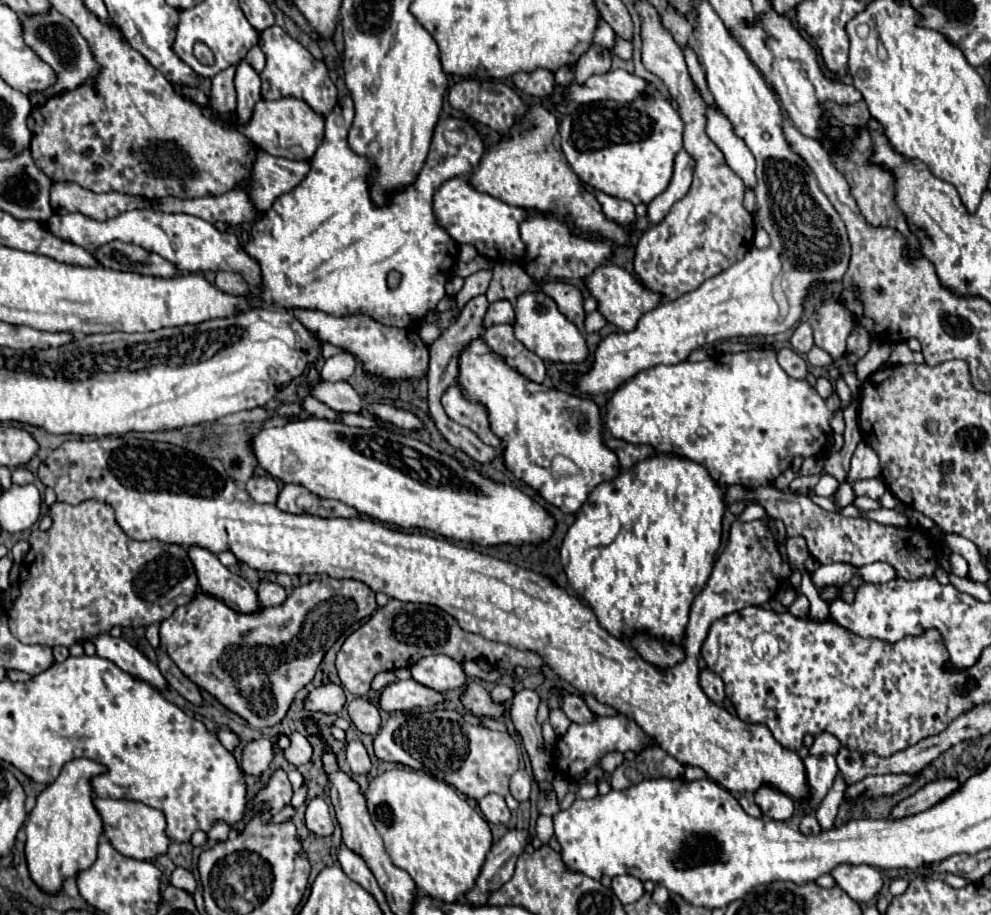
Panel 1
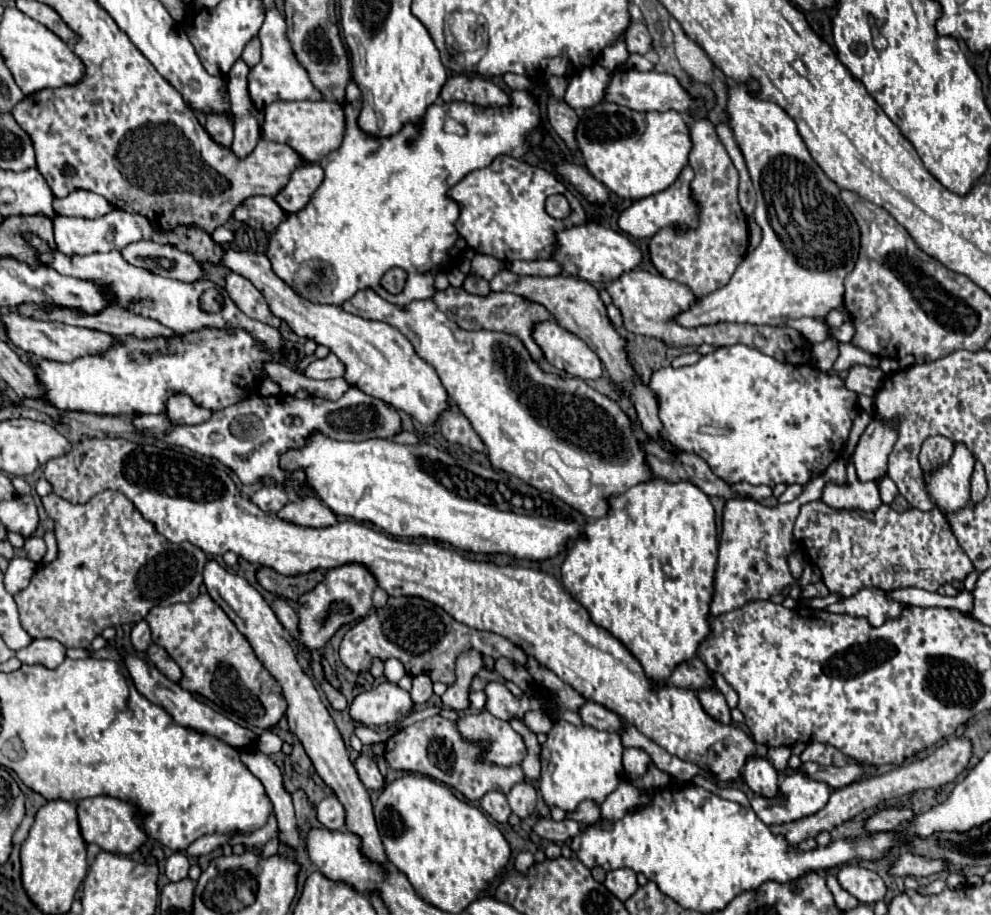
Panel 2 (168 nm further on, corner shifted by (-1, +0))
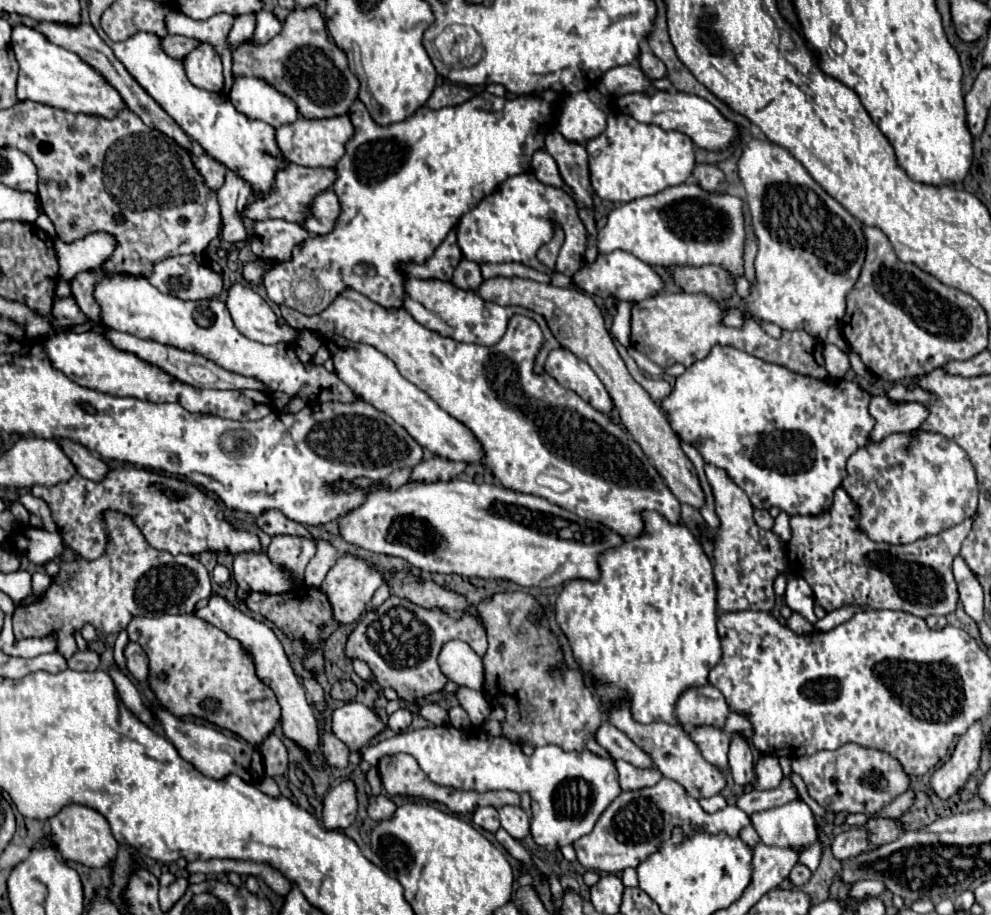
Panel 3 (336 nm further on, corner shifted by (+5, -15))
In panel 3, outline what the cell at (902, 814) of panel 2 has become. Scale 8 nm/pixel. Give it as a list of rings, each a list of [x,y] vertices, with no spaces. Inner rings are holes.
[[[848,828],[840,834],[834,836],[832,840],[832,854],[838,860],[846,860],[846,858],[854,858],[858,854],[862,854],[868,846],[868,836],[864,832],[864,828]]]

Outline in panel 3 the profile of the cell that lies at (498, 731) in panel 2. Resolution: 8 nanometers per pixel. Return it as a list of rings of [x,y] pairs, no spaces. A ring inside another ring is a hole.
[[[444,724],[402,732],[390,740],[366,746],[362,758],[370,766],[376,766],[380,758],[398,752],[412,754],[426,776],[438,786],[474,792],[528,792],[532,798],[530,834],[538,846],[550,852],[574,844],[578,838],[590,834],[600,814],[622,792],[618,770],[612,760],[600,758],[588,750],[564,752],[558,746],[542,746],[526,756],[518,744],[506,738],[494,738],[480,728],[458,730]]]

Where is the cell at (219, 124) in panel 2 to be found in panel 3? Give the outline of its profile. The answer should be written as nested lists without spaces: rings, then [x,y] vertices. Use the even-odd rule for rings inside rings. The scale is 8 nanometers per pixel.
[[[210,156],[194,158],[194,164],[196,164],[196,170],[200,172],[200,176],[204,176],[204,184],[208,184],[208,188],[218,192],[222,188],[222,184],[224,184],[226,168],[220,162],[216,162],[214,158],[210,158]]]

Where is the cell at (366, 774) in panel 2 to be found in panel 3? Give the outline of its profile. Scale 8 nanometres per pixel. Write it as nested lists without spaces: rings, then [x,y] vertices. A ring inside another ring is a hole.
[[[370,796],[370,804],[368,804],[368,814],[374,822],[380,820],[388,820],[388,816],[392,816],[392,812],[396,812],[396,804],[386,798],[386,796]]]

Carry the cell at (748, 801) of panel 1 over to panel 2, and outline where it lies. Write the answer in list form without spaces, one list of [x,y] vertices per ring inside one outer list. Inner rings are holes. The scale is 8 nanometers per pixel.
[[[794,771],[780,783],[780,797],[766,799],[756,795],[750,807],[764,823],[780,825],[814,815],[826,805],[828,797],[830,787],[824,781],[814,781],[808,773]]]

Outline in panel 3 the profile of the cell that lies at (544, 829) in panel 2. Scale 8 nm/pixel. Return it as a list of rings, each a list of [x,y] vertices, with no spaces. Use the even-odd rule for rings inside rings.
[[[662,778],[656,786],[622,792],[602,812],[592,834],[574,842],[574,850],[584,868],[616,874],[628,866],[636,868],[640,862],[644,862],[652,852],[656,852],[656,848],[660,848],[664,840],[668,840],[668,836],[672,836],[672,828],[676,826],[684,828],[684,832],[688,832],[688,828],[708,828],[712,834],[724,832],[728,836],[738,836],[748,824],[750,816],[736,806],[726,806],[716,814],[706,814],[698,800],[690,798],[678,782]]]

